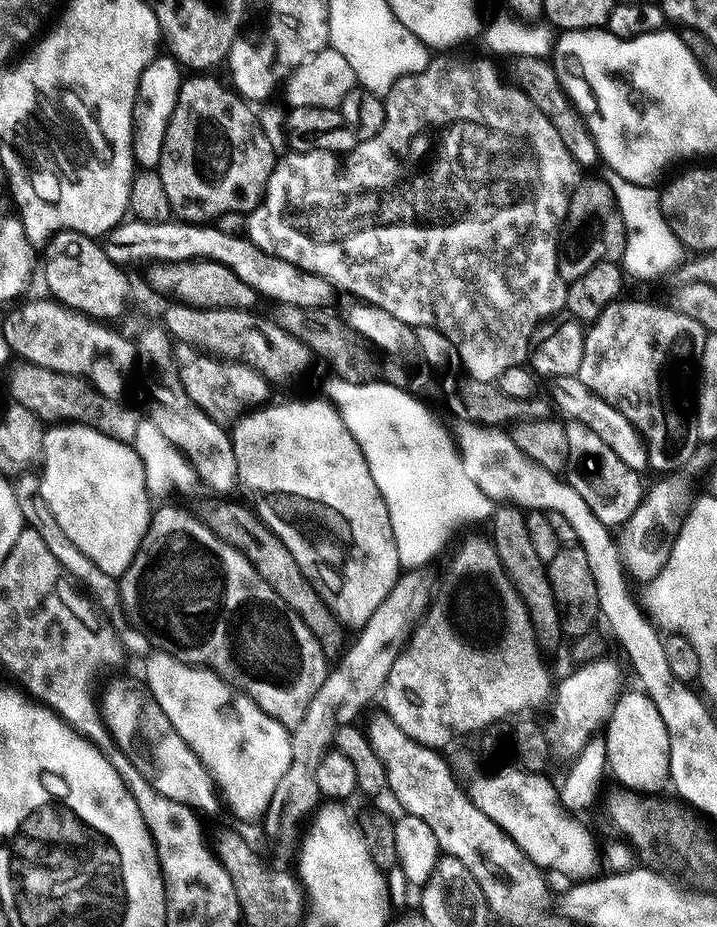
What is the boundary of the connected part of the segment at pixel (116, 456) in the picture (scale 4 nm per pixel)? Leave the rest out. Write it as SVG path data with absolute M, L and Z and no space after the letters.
M62 424L60 432L60 446L48 446L48 452L42 456L42 468L48 471L48 509L54 514L58 526L62 527L62 532L68 538L71 536L144 536L149 527L152 513L152 500L142 500L142 485L148 482L144 463L139 454L135 451L133 445L120 442L103 433L100 433L92 427L80 425Z

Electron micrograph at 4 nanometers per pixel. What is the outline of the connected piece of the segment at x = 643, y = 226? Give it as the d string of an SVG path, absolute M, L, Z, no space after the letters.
M621 178L615 181L614 187L623 224L626 226L625 252L620 259L625 273L631 277L652 278L676 267L686 255L686 249L661 212L660 192L652 186L634 190L633 184Z

